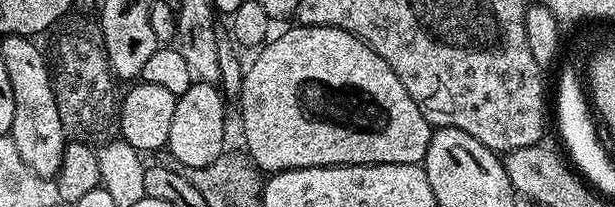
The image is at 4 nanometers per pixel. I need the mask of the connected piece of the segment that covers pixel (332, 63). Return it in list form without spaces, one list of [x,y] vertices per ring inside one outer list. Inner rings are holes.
[[[293,26],[283,35],[275,34],[257,52],[254,64],[245,68],[242,77],[242,93],[236,103],[242,106],[242,135],[254,166],[273,173],[305,167],[421,164],[432,128],[388,61],[344,29]]]

